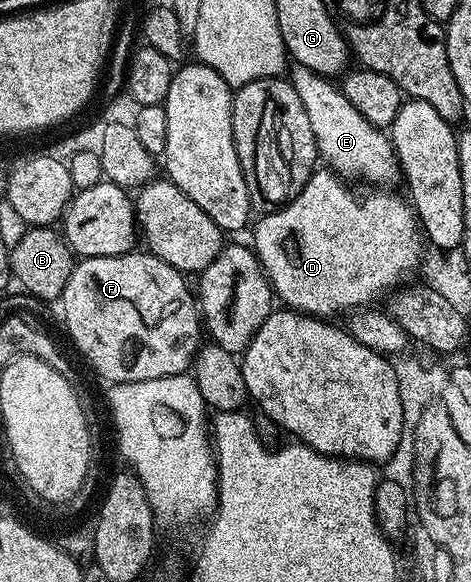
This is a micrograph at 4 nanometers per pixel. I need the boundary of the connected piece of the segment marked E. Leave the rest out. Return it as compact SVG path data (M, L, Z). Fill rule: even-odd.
M295 61L289 63L288 80L308 115L308 124L316 136L319 157L336 174L344 178L362 176L370 184L386 184L394 174L397 175L397 158L389 135L364 119L344 96L339 85Z

